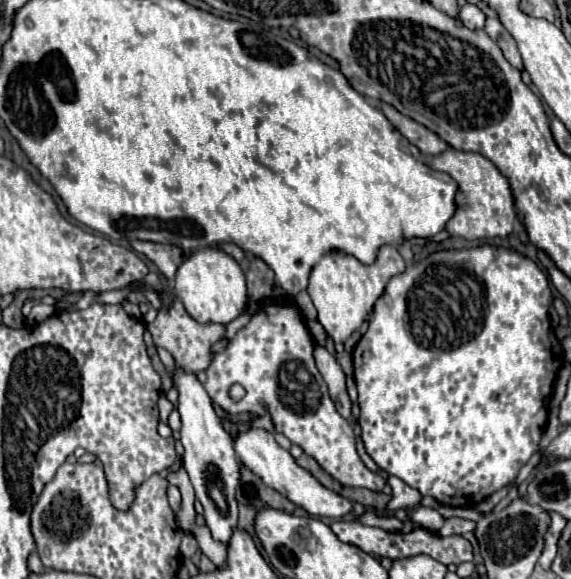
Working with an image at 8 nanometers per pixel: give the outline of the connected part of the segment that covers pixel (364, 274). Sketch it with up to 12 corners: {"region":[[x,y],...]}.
{"region":[[383,245],[363,265],[337,249],[307,293],[335,343],[363,325],[405,261]]}

